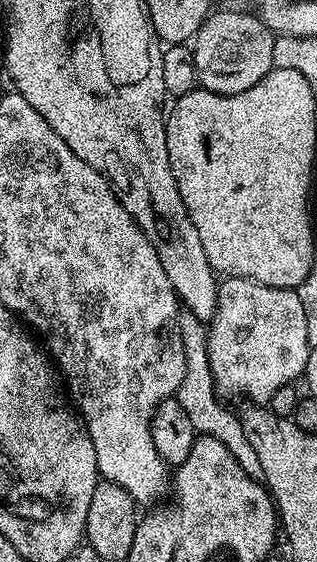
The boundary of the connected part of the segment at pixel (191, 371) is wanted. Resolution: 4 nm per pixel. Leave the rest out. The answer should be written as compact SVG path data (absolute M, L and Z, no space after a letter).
M184 310L179 317L181 325L181 341L185 345L185 377L181 380L181 385L177 392L177 398L181 409L189 416L189 421L193 421L193 429L199 435L217 437L233 457L237 457L237 465L245 469L245 473L252 475L254 479L263 479L261 460L257 457L249 437L245 437L245 429L241 429L241 421L238 414L227 407L222 407L219 390L215 388L213 381L213 371L209 369L209 355L207 353L207 328L208 324L202 323L193 313Z

